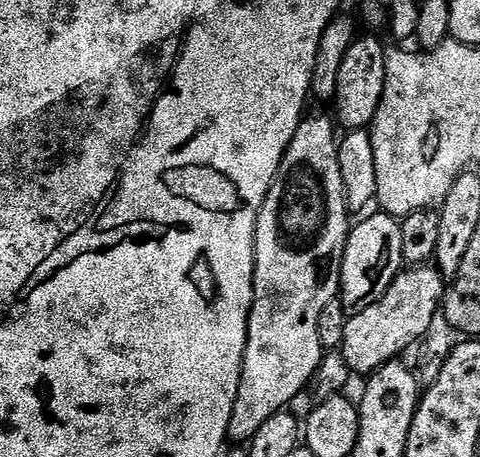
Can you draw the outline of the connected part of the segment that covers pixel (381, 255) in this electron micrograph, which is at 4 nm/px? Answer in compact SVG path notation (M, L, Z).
M377 212L371 218L366 218L362 223L355 225L350 231L348 240L346 241L346 254L342 257L342 285L340 287L340 301L342 307L348 312L357 312L368 308L372 304L376 304L376 300L380 300L380 296L384 296L384 292L388 292L388 288L396 280L396 276L402 273L404 263L402 260L402 249L404 243L400 241L400 232L402 224L399 219L392 214L385 212Z

